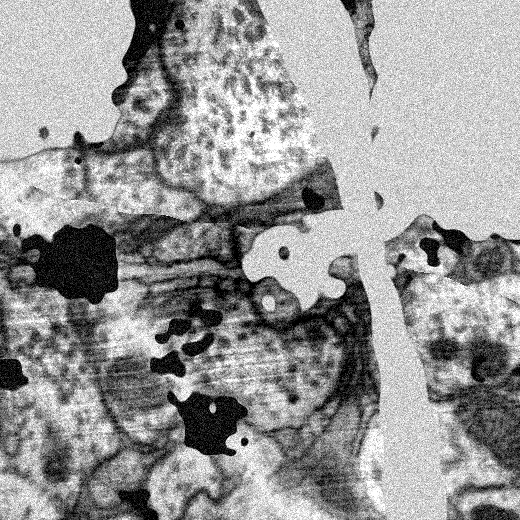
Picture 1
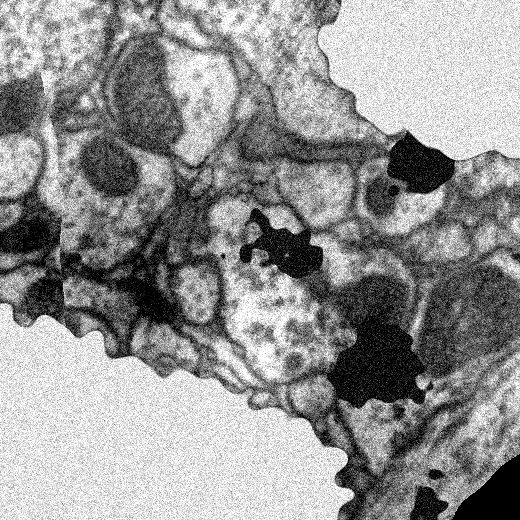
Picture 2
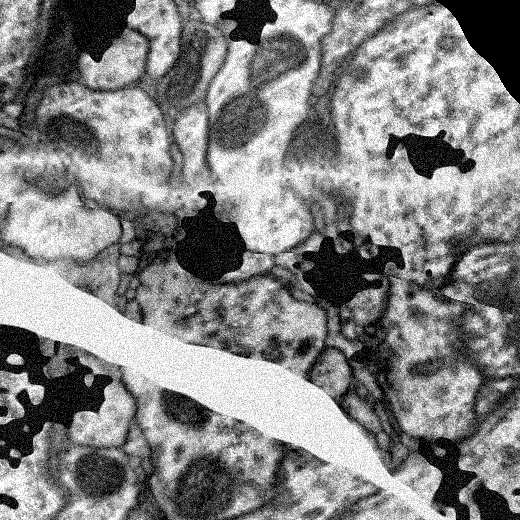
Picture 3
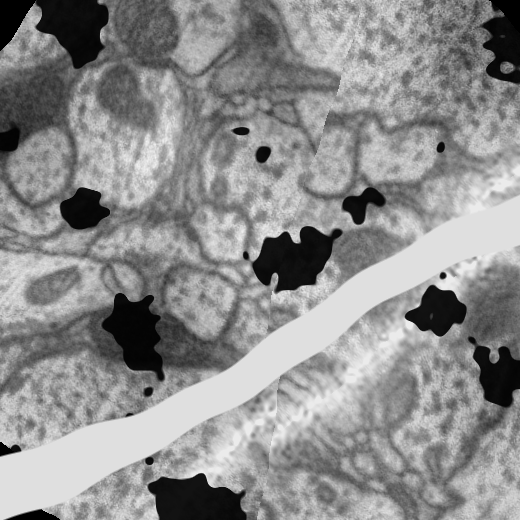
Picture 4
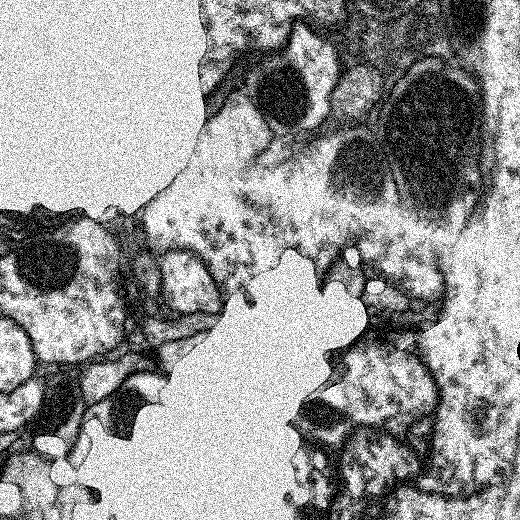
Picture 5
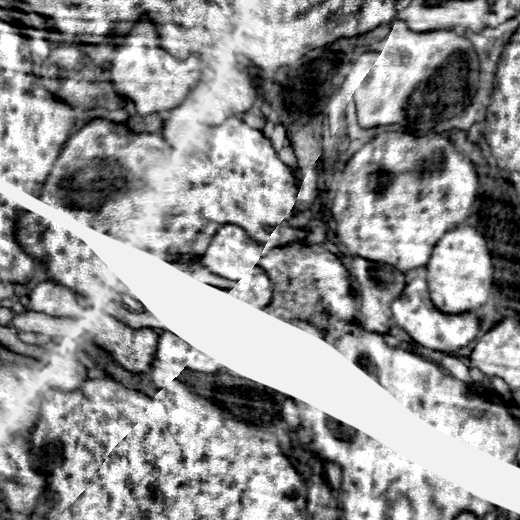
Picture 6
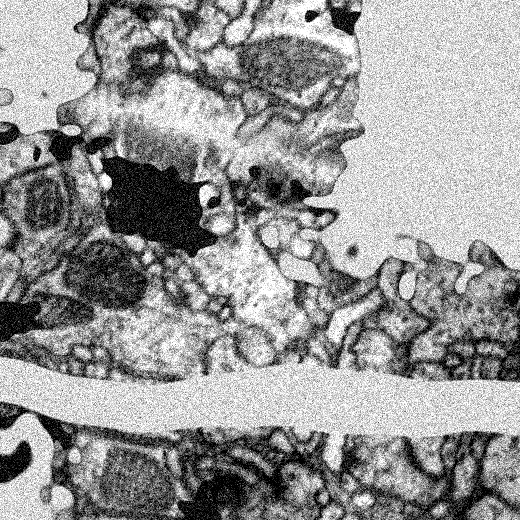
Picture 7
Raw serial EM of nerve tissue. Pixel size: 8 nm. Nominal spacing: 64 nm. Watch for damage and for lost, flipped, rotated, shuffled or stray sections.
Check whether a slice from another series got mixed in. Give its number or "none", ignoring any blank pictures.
7

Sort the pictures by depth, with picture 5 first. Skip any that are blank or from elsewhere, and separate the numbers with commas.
5, 3, 2, 4, 1, 6

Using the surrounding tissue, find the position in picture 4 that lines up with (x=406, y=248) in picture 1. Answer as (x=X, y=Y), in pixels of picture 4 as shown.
(x=149, y=258)

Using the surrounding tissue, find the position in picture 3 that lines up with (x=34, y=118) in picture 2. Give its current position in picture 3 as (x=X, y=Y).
(x=63, y=76)

